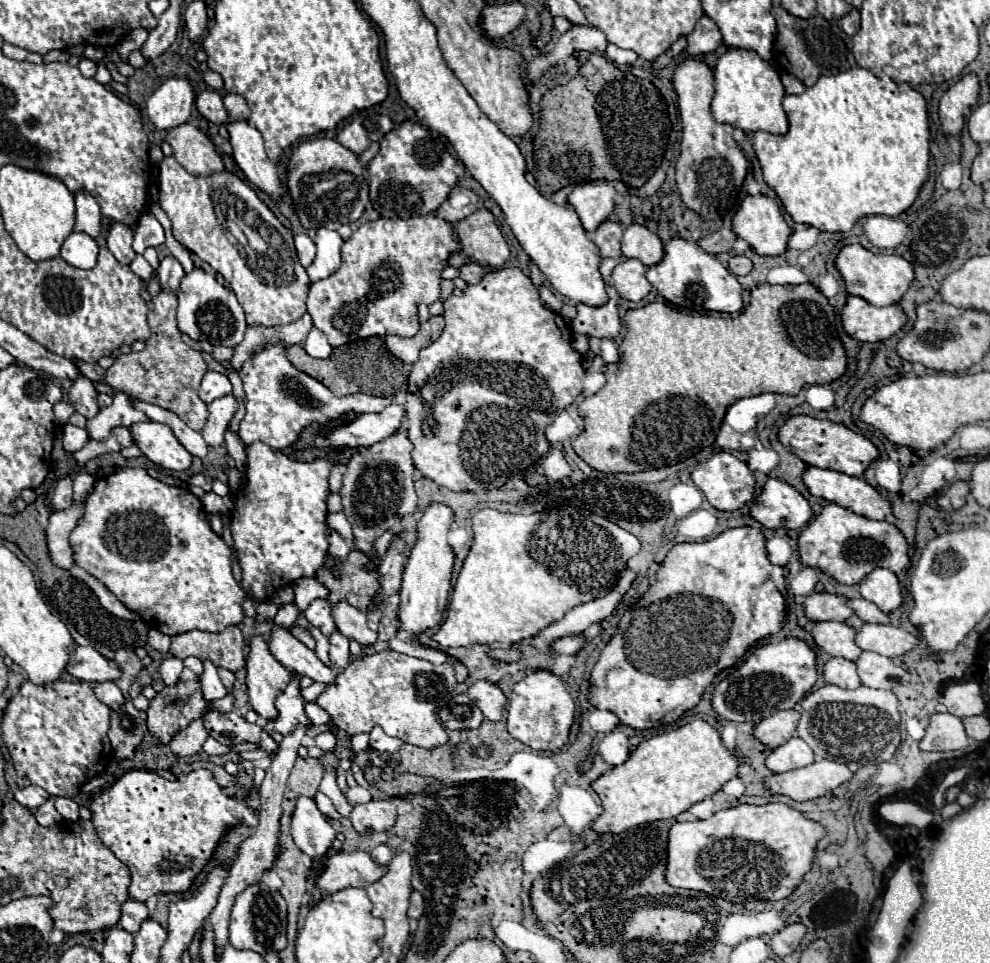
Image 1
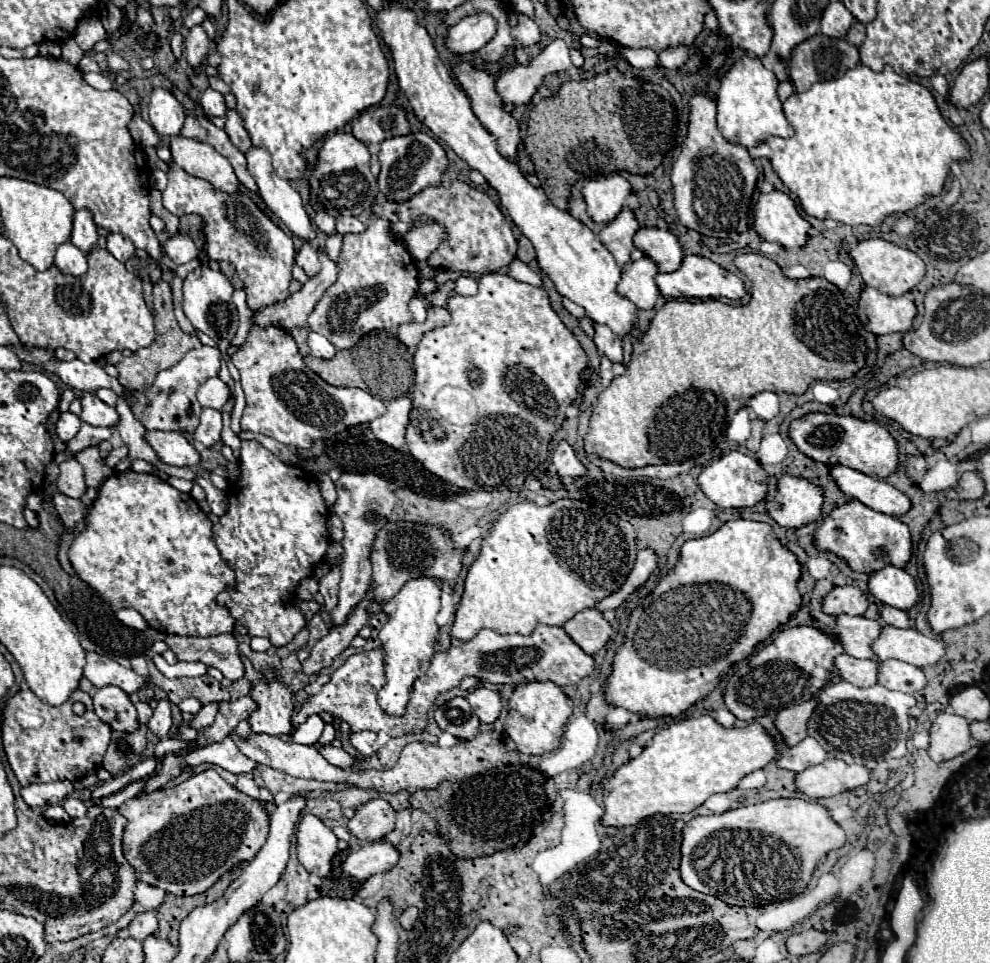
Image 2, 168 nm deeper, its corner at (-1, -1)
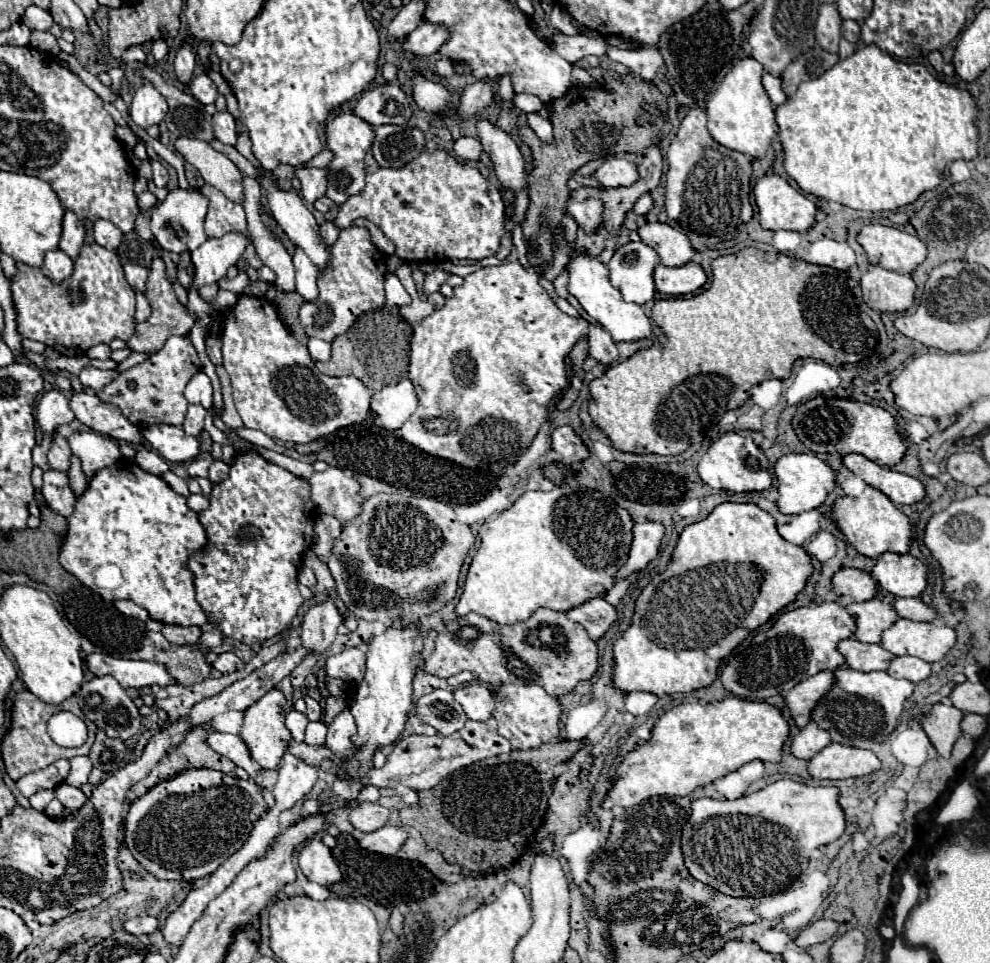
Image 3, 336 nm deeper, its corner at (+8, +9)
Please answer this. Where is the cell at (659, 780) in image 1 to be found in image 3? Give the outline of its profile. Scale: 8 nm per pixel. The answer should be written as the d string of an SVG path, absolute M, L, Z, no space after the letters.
M727 696L719 702L711 704L679 704L665 712L659 722L653 728L651 740L635 748L627 754L627 758L617 768L617 780L613 782L613 788L609 790L603 808L629 808L645 798L651 796L687 796L695 788L715 782L717 778L723 778L725 774L741 768L747 762L761 760L761 762L781 762L783 744L789 738L789 722L781 714L781 710L767 702L755 702L755 700L743 700L737 696Z

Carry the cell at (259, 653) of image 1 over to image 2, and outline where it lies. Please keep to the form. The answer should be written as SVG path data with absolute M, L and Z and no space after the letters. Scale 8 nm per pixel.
M276 668L262 672L262 678L252 684L252 698L258 704L248 722L252 732L266 732L272 736L288 734L292 730L290 716L294 712L292 690L278 676Z

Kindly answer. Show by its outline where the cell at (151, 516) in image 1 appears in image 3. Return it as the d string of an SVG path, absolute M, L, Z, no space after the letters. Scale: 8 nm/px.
M117 460L115 464L99 470L91 480L87 490L75 502L75 512L67 520L69 532L61 546L59 562L61 566L81 580L87 588L101 594L101 598L115 600L133 600L143 606L149 616L157 622L179 624L179 626L201 626L207 622L205 612L195 600L193 574L187 570L187 558L203 550L207 544L207 534L185 498L171 490L171 486L155 474L143 472L133 460Z

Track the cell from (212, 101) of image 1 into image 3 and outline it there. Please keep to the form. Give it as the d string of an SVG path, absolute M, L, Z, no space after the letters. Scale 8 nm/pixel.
M205 72L199 74L199 76L195 76L195 78L191 80L189 90L191 90L191 94L193 94L201 104L213 104L215 98L219 96L215 82L213 82Z

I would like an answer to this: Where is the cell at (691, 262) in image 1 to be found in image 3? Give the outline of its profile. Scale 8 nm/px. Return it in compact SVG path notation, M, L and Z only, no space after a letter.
M689 262L679 268L657 266L655 268L655 286L661 294L667 296L683 296L697 292L707 282L703 268L697 262Z

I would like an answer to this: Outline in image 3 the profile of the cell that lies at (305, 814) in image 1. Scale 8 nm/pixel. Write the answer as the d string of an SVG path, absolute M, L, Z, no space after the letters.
M309 840L309 844L303 848L303 852L299 854L299 868L301 872L323 886L341 882L341 870L335 864L331 850L321 842L321 840Z

